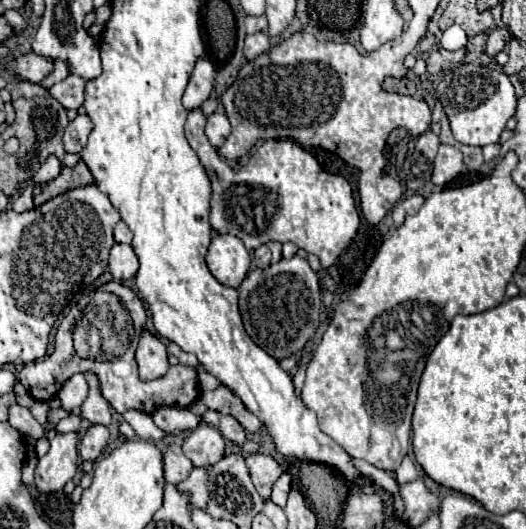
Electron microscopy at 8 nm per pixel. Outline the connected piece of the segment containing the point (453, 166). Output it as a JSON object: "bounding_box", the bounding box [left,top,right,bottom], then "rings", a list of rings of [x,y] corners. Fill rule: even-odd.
{"bounding_box":[431,144,463,186],"rings":[[[441,144],[435,164],[433,164],[433,174],[431,182],[437,186],[445,186],[449,180],[453,180],[459,172],[463,170],[463,154],[455,146]]]}

